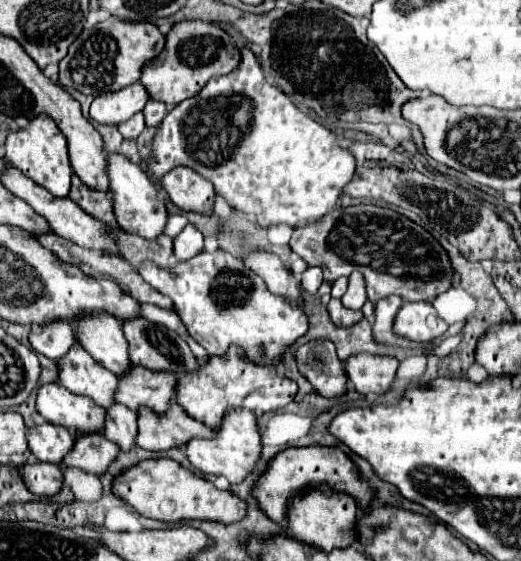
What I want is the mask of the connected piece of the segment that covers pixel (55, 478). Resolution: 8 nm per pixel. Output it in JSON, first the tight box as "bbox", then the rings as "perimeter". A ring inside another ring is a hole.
{"bbox":[22,462,62,496],"perimeter":[[[28,462],[22,468],[22,480],[36,496],[54,496],[62,490],[62,470],[56,464]]]}

